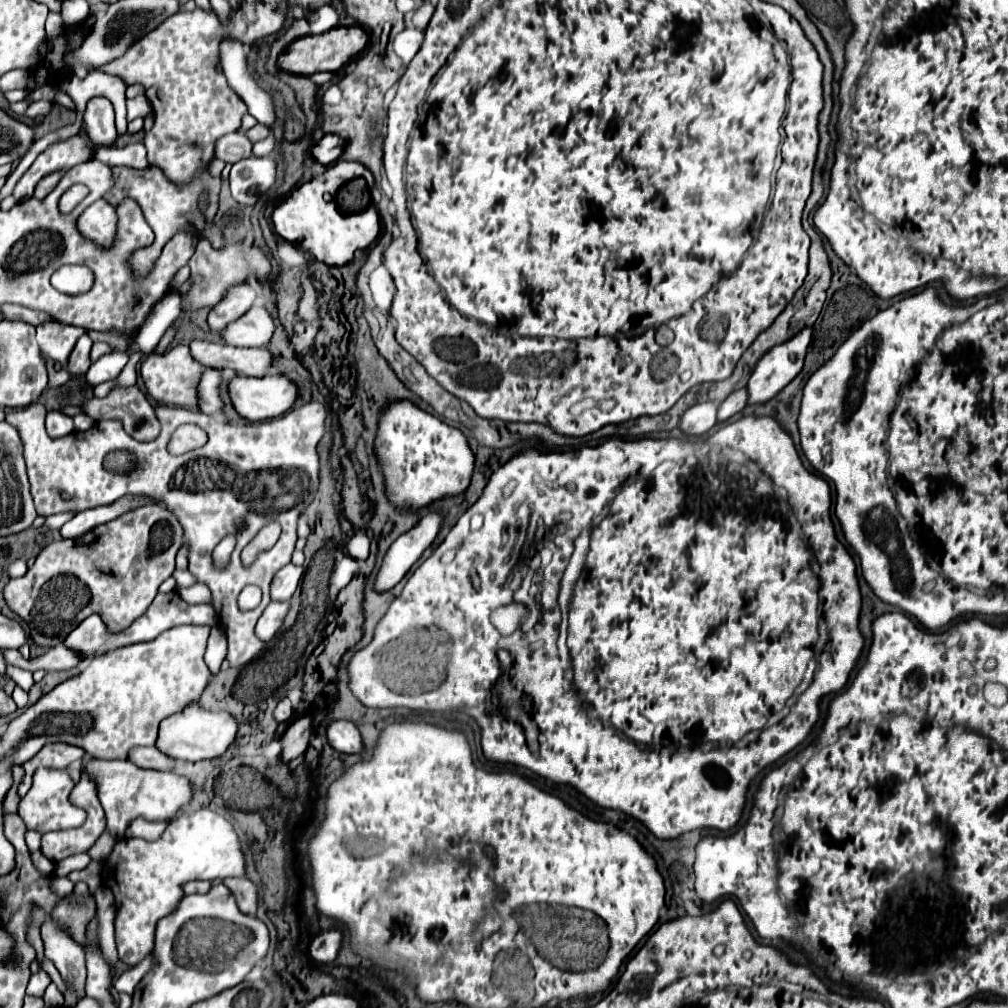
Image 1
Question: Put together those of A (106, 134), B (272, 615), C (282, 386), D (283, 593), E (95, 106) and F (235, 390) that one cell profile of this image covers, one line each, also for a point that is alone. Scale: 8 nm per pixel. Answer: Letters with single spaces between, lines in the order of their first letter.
A E
B
C F
D

